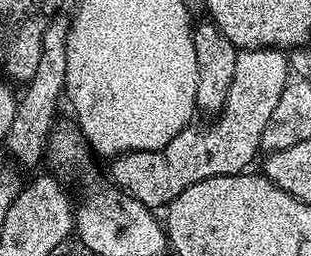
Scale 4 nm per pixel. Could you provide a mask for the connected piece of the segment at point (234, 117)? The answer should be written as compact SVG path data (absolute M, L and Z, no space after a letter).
M264 46L254 50L242 50L235 60L235 80L231 80L231 92L227 92L227 100L220 114L216 115L206 126L190 124L158 150L133 150L129 154L118 154L112 159L109 174L112 185L121 187L135 200L139 200L151 211L157 212L168 208L171 200L179 196L191 184L199 184L199 180L207 180L211 176L227 176L239 174L250 169L253 157L261 150L263 128L267 128L267 120L271 120L271 112L275 112L279 104L279 96L283 96L283 88L291 81L291 71L286 51L281 48Z

